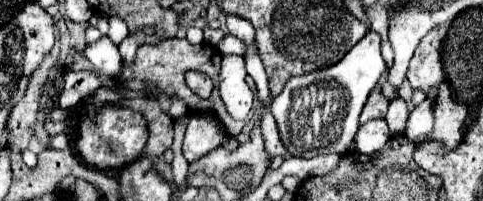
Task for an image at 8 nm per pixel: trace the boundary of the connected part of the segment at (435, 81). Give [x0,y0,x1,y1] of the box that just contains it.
[407,29,445,99]

